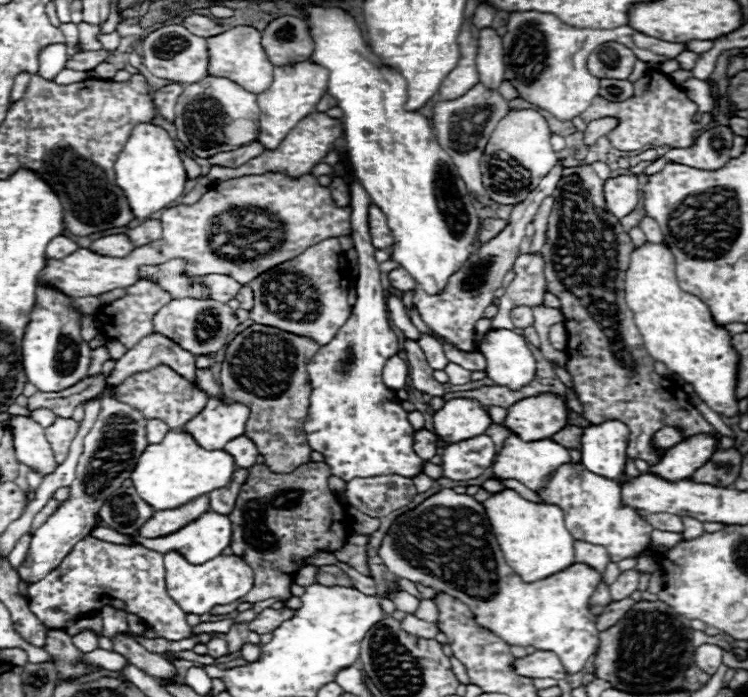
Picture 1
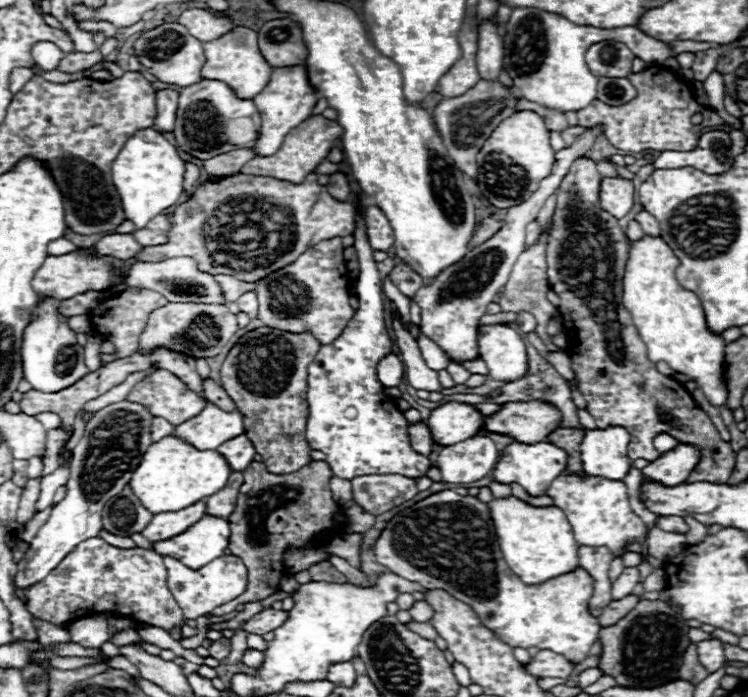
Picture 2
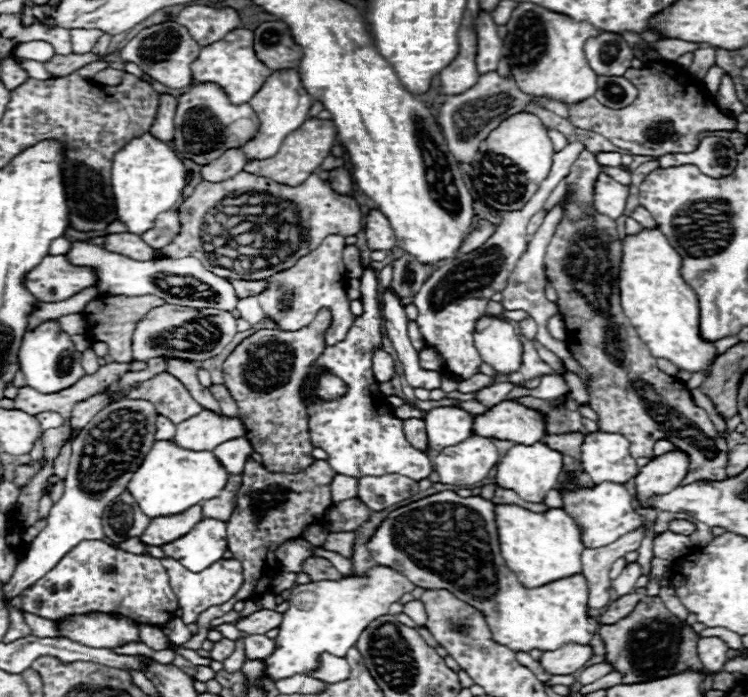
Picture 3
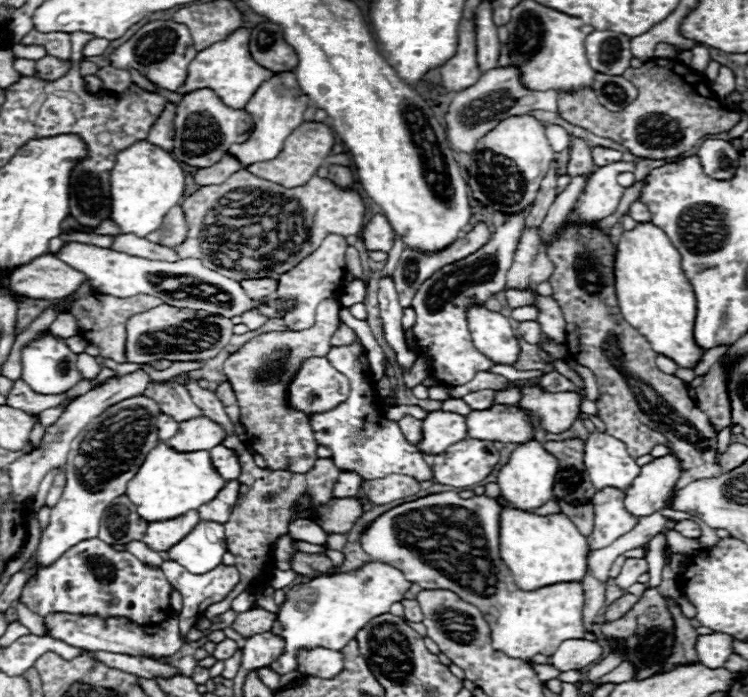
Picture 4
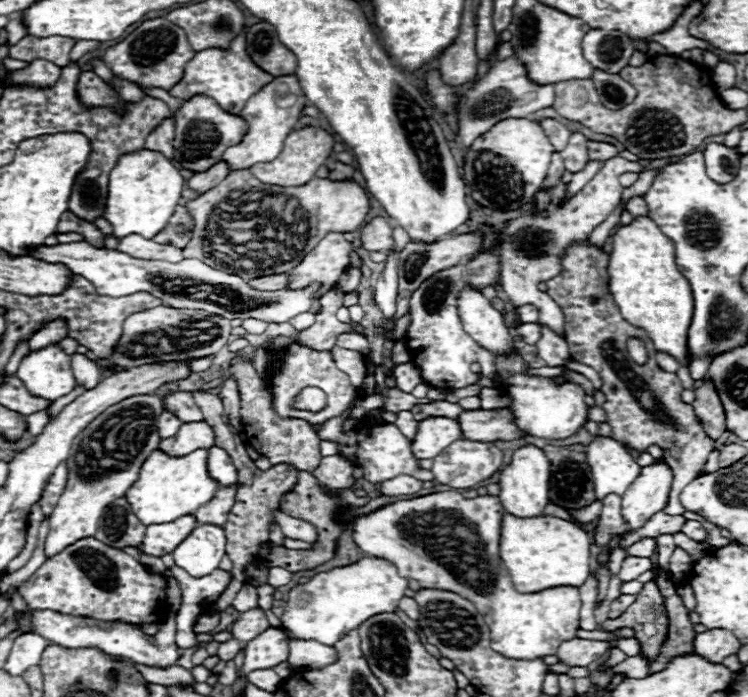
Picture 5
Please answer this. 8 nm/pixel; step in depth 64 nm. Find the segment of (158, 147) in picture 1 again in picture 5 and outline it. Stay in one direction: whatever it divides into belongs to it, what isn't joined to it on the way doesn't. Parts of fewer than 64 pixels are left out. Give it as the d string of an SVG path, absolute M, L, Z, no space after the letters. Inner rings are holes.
M142 150L130 156L122 156L122 160L118 160L116 168L110 172L108 178L108 198L104 218L112 224L112 236L118 240L128 234L154 238L174 214L182 188L184 178L162 154Z

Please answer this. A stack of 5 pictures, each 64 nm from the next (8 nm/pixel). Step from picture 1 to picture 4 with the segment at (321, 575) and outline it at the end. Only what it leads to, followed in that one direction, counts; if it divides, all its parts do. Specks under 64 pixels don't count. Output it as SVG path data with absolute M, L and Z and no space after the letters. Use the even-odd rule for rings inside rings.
M296 552L290 558L290 566L296 574L306 574L310 578L316 578L320 574L334 574L330 558L326 554L304 554Z

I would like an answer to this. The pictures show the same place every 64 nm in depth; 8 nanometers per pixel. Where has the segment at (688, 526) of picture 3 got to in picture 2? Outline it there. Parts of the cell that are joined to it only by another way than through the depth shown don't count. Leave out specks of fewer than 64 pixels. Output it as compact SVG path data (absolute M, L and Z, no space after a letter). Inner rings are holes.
M662 516L656 526L666 532L682 532L682 534L686 534L690 530L688 524L684 522L684 518L680 518L680 516Z

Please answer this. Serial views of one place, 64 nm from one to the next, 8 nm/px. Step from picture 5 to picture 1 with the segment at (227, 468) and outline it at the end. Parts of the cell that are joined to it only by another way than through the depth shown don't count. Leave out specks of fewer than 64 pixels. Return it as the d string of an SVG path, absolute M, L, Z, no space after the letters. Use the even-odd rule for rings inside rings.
M238 436L238 440L230 440L230 444L226 444L222 450L234 458L234 464L238 468L250 468L256 464L256 456L258 456L256 444L246 436Z

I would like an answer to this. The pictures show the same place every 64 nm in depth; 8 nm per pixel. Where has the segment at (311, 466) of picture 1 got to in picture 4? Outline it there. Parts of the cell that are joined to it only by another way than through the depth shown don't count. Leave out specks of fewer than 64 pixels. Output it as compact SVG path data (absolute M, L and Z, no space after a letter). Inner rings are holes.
M190 382L186 388L190 390L194 404L204 412L204 416L210 418L212 422L220 424L226 430L226 438L222 440L222 444L236 452L238 462L242 466L242 472L240 472L240 478L238 478L238 482L240 482L238 500L236 500L236 506L232 508L230 520L224 524L224 528L226 528L226 546L228 546L228 552L234 554L234 558L236 558L236 568L238 568L238 574L240 574L240 582L234 586L234 590L222 602L208 607L208 612L204 616L212 620L212 618L224 614L226 610L230 610L232 600L240 592L244 592L246 588L252 588L258 578L262 578L262 570L264 570L264 574L268 574L272 570L272 562L268 562L268 560L270 560L270 550L272 550L274 540L280 534L288 534L288 520L290 518L306 518L306 514L294 514L292 512L294 500L306 490L314 496L314 500L318 504L330 500L332 490L334 490L342 470L334 464L332 458L318 458L316 466L306 474L294 474L290 470L262 470L262 468L258 468L254 464L254 458L252 458L250 450L246 450L244 442L234 432L234 426L232 426L230 418L226 416L224 408L222 408L222 402L216 398L216 394L210 392L210 390L200 388L198 382Z

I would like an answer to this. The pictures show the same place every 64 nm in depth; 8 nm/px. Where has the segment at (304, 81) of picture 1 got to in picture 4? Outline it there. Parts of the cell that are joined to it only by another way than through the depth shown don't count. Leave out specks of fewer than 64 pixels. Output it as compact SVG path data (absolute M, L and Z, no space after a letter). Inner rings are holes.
M282 72L282 74L274 74L268 82L264 82L258 92L250 98L250 102L246 104L246 112L252 116L254 120L254 132L250 134L250 138L242 144L236 144L234 148L228 150L230 156L234 156L240 166L250 166L254 162L266 162L266 160L274 160L280 150L282 144L286 140L286 136L292 134L294 128L298 128L304 120L302 114L304 110L310 106L308 96L300 90L296 74L294 72Z

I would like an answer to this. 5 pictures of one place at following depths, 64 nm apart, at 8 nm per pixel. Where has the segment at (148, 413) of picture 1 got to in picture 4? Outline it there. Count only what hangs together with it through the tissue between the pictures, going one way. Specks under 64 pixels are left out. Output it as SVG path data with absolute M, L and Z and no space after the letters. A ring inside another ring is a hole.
M154 382L144 392L148 398L156 400L160 410L168 416L172 416L178 422L192 420L202 416L202 410L192 402L190 392L180 384L168 384L168 382Z

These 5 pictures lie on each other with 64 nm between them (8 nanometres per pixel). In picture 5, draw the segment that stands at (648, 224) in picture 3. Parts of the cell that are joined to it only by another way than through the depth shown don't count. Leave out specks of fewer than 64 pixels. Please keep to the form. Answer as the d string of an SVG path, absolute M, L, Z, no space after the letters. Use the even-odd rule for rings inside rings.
M634 196L634 198L630 198L628 204L626 204L626 208L628 208L628 212L630 212L632 216L648 214L648 208L646 208L646 202L644 202L642 196Z

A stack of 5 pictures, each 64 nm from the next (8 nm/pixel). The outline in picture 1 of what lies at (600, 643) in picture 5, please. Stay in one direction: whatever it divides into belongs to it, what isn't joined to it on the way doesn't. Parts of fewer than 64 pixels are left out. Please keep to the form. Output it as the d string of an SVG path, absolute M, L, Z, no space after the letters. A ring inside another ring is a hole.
M538 650L526 658L516 658L514 666L520 676L528 676L528 678L564 680L568 676L560 658L554 652L546 652L546 650Z

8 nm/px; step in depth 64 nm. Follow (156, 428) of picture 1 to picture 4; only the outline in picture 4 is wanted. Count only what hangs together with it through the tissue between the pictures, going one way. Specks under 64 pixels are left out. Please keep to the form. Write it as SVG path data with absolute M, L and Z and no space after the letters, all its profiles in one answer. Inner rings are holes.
M160 414L158 416L158 438L160 438L160 442L170 440L176 432L178 432L178 422L166 414Z

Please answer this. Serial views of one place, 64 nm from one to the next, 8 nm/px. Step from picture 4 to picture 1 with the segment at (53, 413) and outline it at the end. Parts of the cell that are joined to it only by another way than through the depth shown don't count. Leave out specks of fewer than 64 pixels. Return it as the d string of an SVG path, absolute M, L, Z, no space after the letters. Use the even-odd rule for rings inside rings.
M40 408L40 410L34 410L32 412L32 418L38 422L38 424L42 424L44 428L48 428L54 420L56 420L56 416L52 414L52 412L48 412L46 408Z

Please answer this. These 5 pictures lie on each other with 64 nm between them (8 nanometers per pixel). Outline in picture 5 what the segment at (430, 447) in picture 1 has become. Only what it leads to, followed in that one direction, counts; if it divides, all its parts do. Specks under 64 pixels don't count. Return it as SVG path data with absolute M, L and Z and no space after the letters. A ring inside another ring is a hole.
M402 410L402 412L398 412L398 418L396 418L396 422L394 422L396 426L398 426L398 430L408 438L408 440L412 440L414 436L416 436L416 428L418 428L418 422L412 418L412 414L408 412L408 410Z

